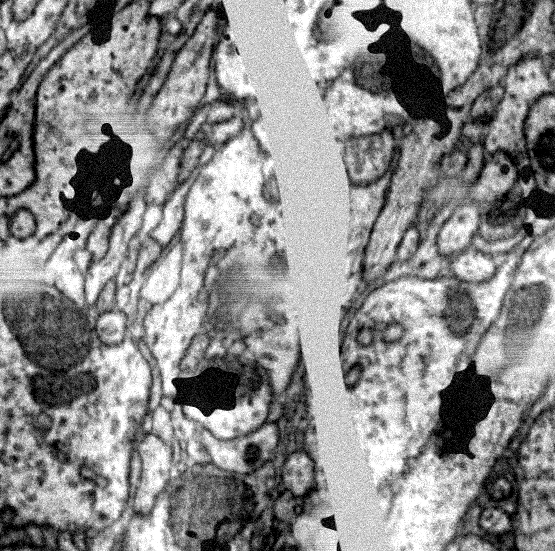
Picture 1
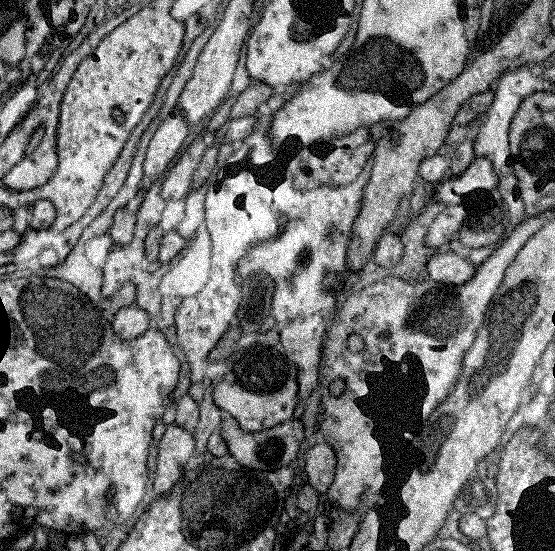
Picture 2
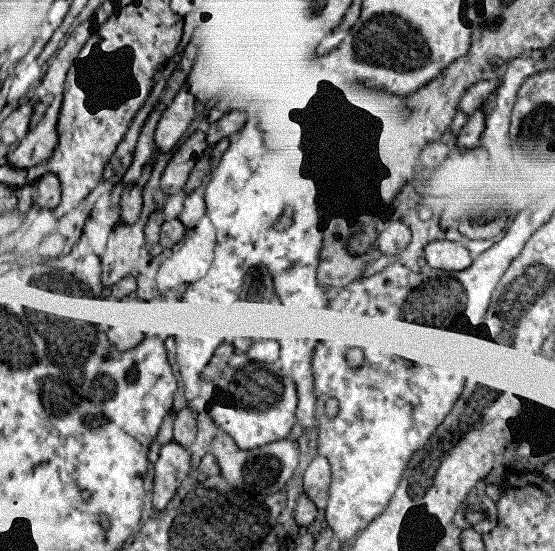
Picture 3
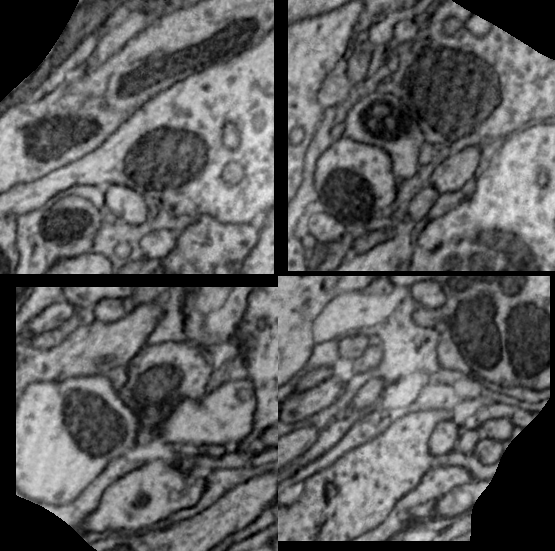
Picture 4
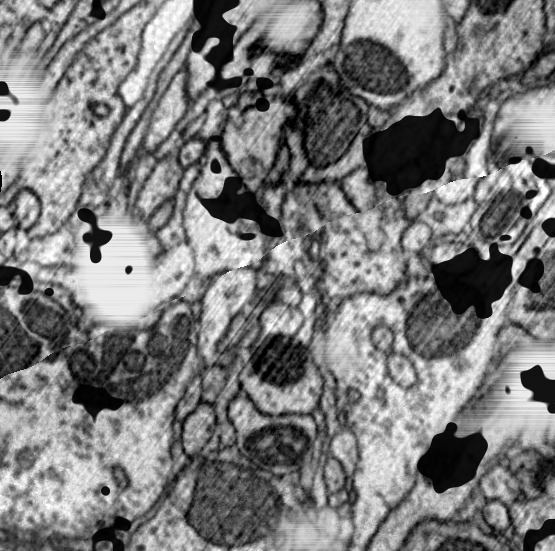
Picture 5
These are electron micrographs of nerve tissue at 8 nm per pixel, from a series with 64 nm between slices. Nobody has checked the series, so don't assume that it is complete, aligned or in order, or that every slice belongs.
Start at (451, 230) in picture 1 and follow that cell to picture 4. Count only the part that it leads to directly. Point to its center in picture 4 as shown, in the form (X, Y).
(82, 245)

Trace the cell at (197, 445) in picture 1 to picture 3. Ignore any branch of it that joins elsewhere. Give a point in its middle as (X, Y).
(209, 464)

